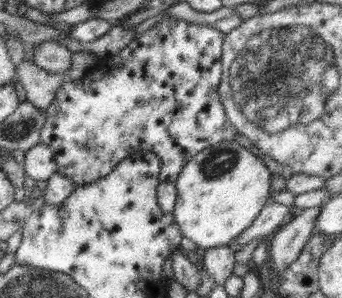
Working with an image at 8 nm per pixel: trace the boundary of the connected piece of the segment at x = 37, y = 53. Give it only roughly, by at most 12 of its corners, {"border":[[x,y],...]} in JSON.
{"border":[[48,40],[33,48],[32,62],[50,74],[71,69],[73,53]]}

